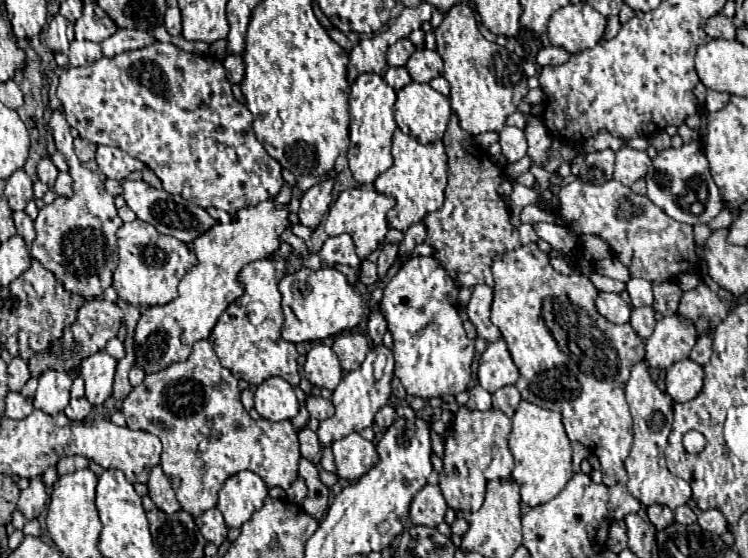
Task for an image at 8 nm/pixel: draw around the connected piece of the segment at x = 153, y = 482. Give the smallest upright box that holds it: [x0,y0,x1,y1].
[147,467,181,515]

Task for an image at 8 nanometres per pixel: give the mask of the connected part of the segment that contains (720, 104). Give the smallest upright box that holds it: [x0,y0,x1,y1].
[705,91,729,113]

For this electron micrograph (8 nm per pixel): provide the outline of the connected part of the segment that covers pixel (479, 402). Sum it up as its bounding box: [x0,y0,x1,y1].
[467,385,491,411]

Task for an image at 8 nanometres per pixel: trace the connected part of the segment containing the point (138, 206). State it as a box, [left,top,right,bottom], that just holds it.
[121,179,217,243]

